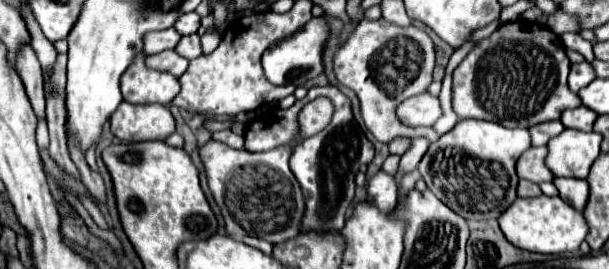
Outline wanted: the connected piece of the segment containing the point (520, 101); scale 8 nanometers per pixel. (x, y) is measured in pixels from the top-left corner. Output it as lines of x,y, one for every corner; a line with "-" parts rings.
513,21
501,25
491,37
479,41
469,55
453,71
453,111
459,119
485,119
503,127
533,127
537,123
559,119
565,109
579,107
581,99
569,91
569,59
561,37
551,33
549,27
529,21

